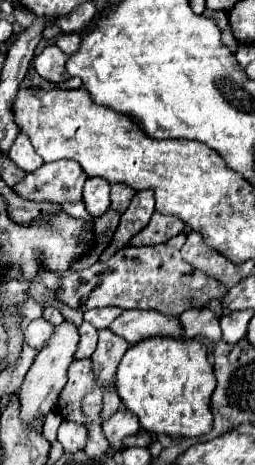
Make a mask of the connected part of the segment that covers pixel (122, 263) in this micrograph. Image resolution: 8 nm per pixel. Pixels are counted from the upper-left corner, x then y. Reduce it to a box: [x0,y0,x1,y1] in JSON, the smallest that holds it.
[57,244,227,316]

